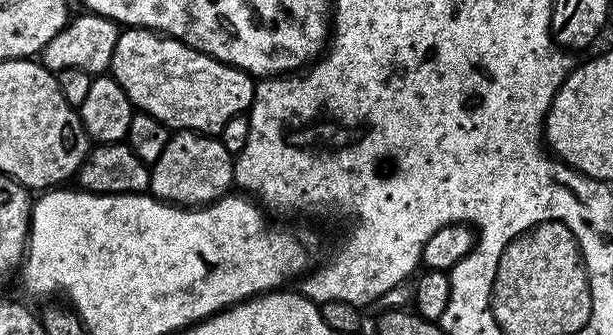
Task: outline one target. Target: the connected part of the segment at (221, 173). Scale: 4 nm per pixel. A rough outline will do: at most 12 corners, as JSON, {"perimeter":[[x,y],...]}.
{"perimeter":[[171,134],[149,194],[180,207],[215,203],[234,183],[221,138]]}

